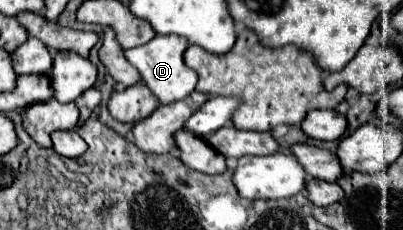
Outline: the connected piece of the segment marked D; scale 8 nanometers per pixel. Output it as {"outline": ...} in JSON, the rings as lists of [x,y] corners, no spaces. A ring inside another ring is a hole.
{"outline":[[[156,35],[146,45],[124,51],[124,57],[138,69],[138,73],[142,77],[142,83],[154,93],[154,97],[160,105],[180,101],[196,89],[198,75],[190,67],[186,67],[186,63],[182,61],[182,55],[184,55],[186,47],[188,47],[188,41],[178,37],[178,35],[162,35],[162,37]]]}

